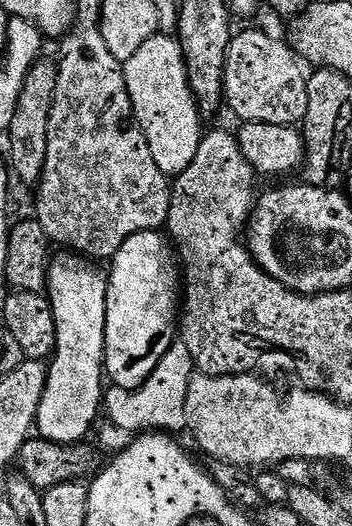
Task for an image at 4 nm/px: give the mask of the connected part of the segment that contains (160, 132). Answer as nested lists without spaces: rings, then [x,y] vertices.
[[[156,35],[141,43],[137,55],[122,62],[122,66],[131,96],[131,112],[149,143],[149,151],[153,151],[153,160],[163,173],[178,175],[185,171],[185,167],[189,167],[189,163],[193,163],[193,155],[197,155],[205,126],[202,125],[204,122],[199,105],[195,102],[187,78],[187,60],[183,57],[183,48],[174,36],[163,36]]]

